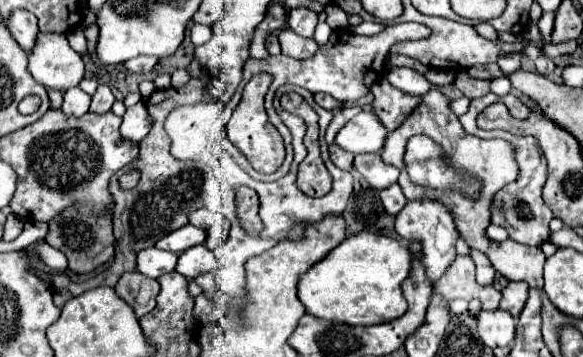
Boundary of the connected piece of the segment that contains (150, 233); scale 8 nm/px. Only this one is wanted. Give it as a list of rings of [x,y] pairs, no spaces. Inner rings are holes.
[[[202,74],[200,78],[192,78],[186,86],[182,86],[180,90],[176,88],[168,88],[168,90],[156,90],[148,100],[146,100],[146,108],[148,114],[154,120],[154,126],[150,130],[150,134],[140,142],[140,158],[125,166],[116,172],[116,176],[111,178],[109,190],[114,200],[114,208],[112,208],[112,224],[114,224],[114,238],[116,238],[116,256],[114,262],[102,272],[92,276],[86,282],[72,282],[66,274],[52,274],[52,286],[54,288],[66,288],[70,290],[74,296],[78,296],[80,292],[86,292],[90,288],[96,286],[116,286],[118,278],[124,272],[134,272],[136,270],[136,254],[144,248],[154,246],[160,238],[164,238],[166,234],[182,228],[188,224],[188,214],[196,208],[202,208],[202,184],[204,184],[204,170],[206,164],[198,164],[198,162],[188,162],[188,160],[178,160],[170,154],[170,136],[164,130],[164,122],[168,118],[168,114],[182,106],[182,104],[198,104],[198,102],[210,102],[212,98],[206,92],[206,84],[208,84],[210,76]],[[138,170],[140,172],[140,180],[132,190],[122,190],[118,186],[118,178],[122,174]]]

